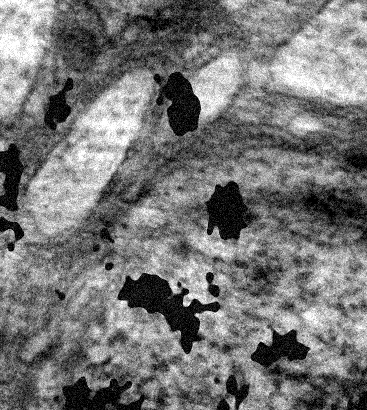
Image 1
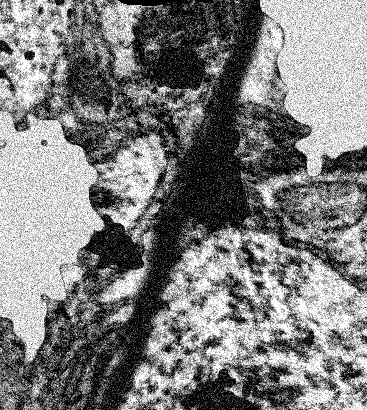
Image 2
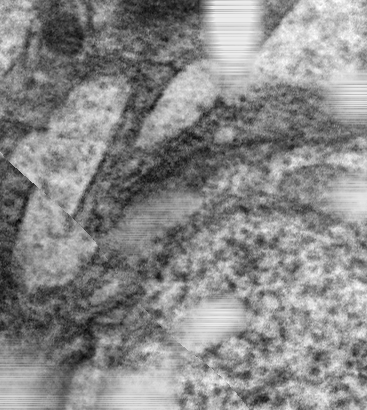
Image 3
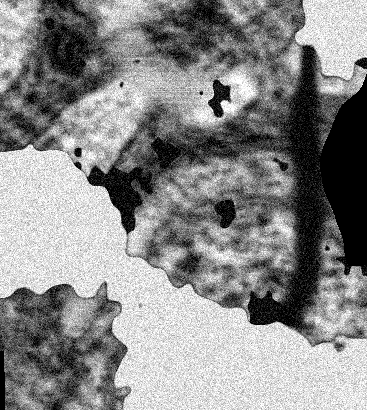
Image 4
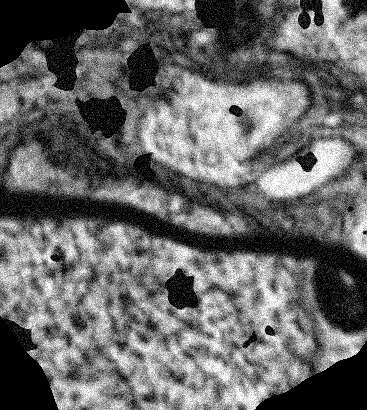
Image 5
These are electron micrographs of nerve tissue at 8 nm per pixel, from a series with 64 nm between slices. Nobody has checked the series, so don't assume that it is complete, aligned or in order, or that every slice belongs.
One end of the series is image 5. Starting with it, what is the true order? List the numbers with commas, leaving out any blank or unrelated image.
5, 4, 1, 3, 2

